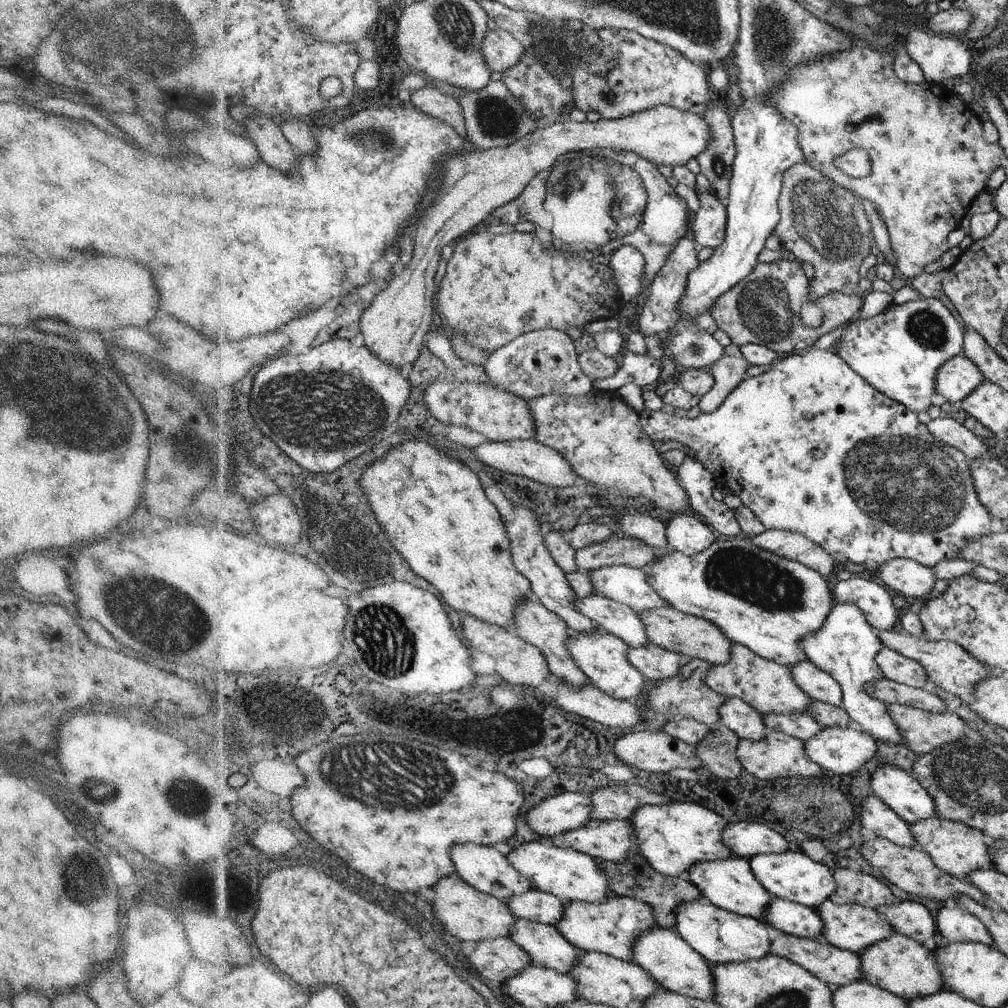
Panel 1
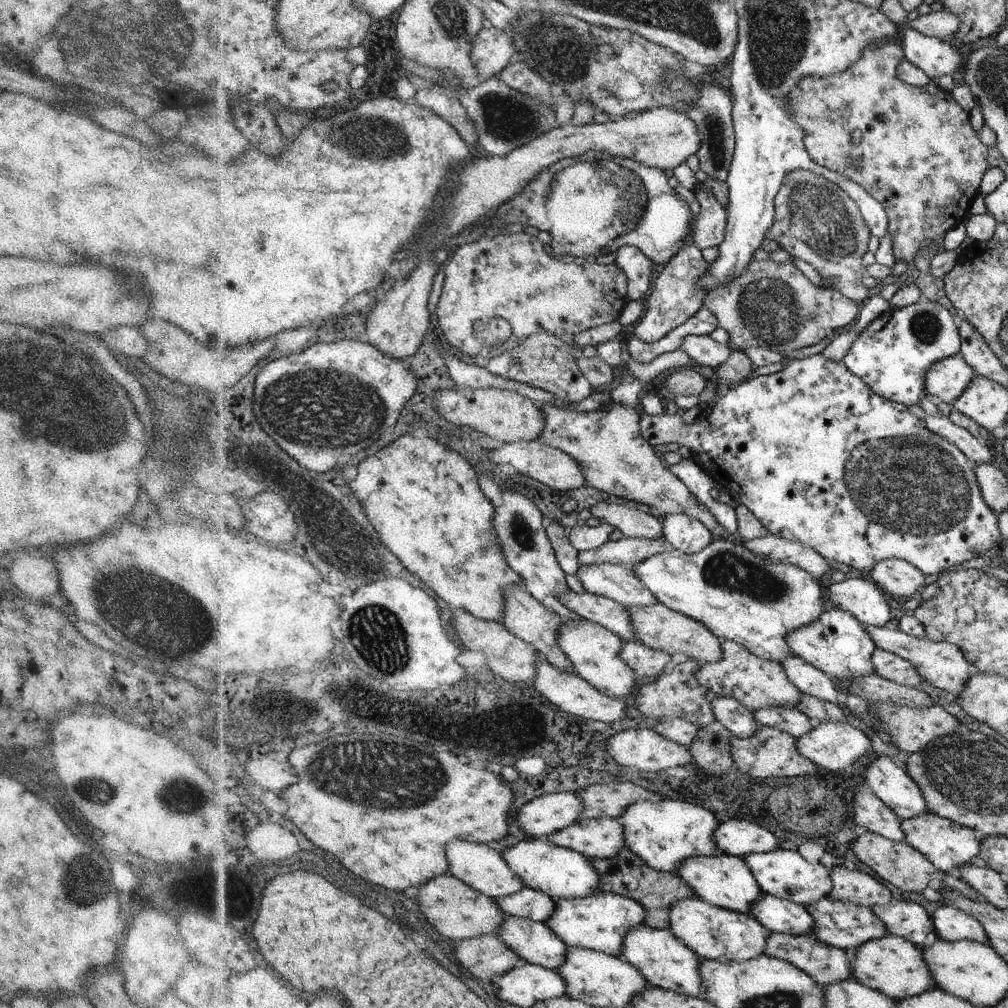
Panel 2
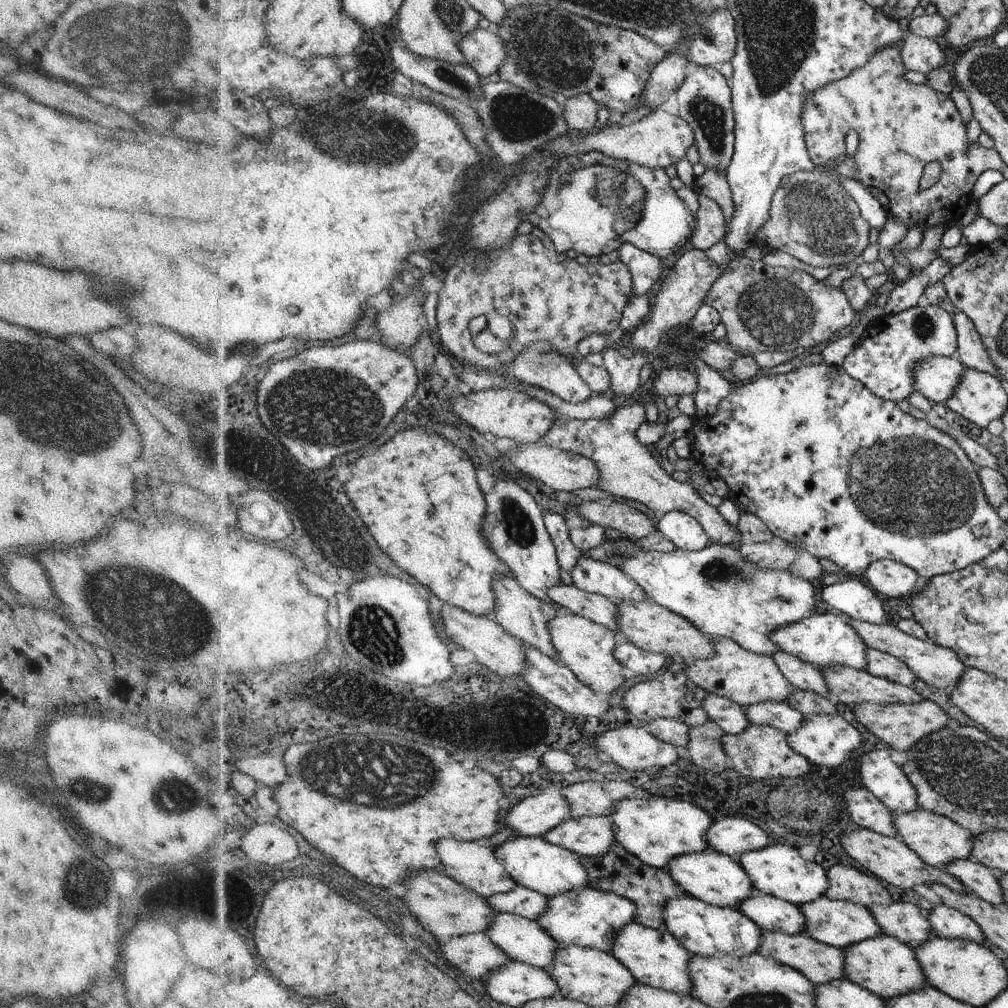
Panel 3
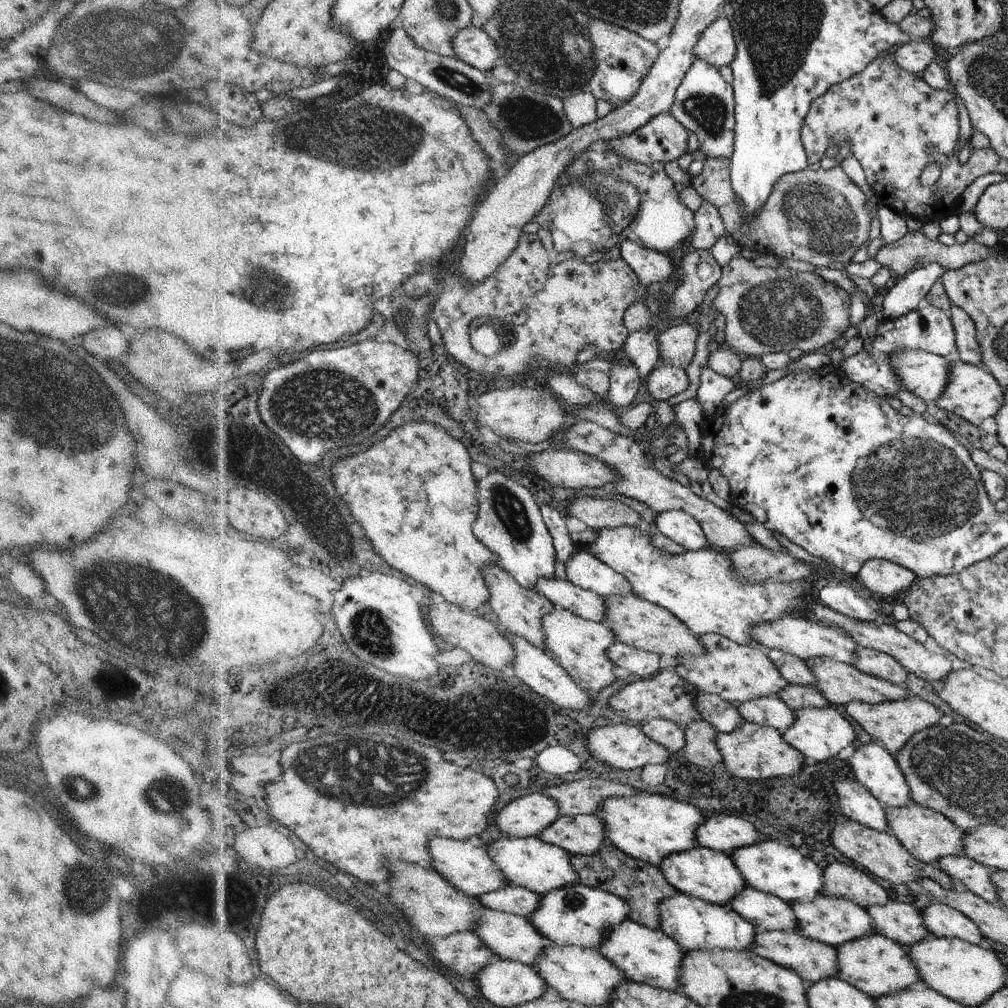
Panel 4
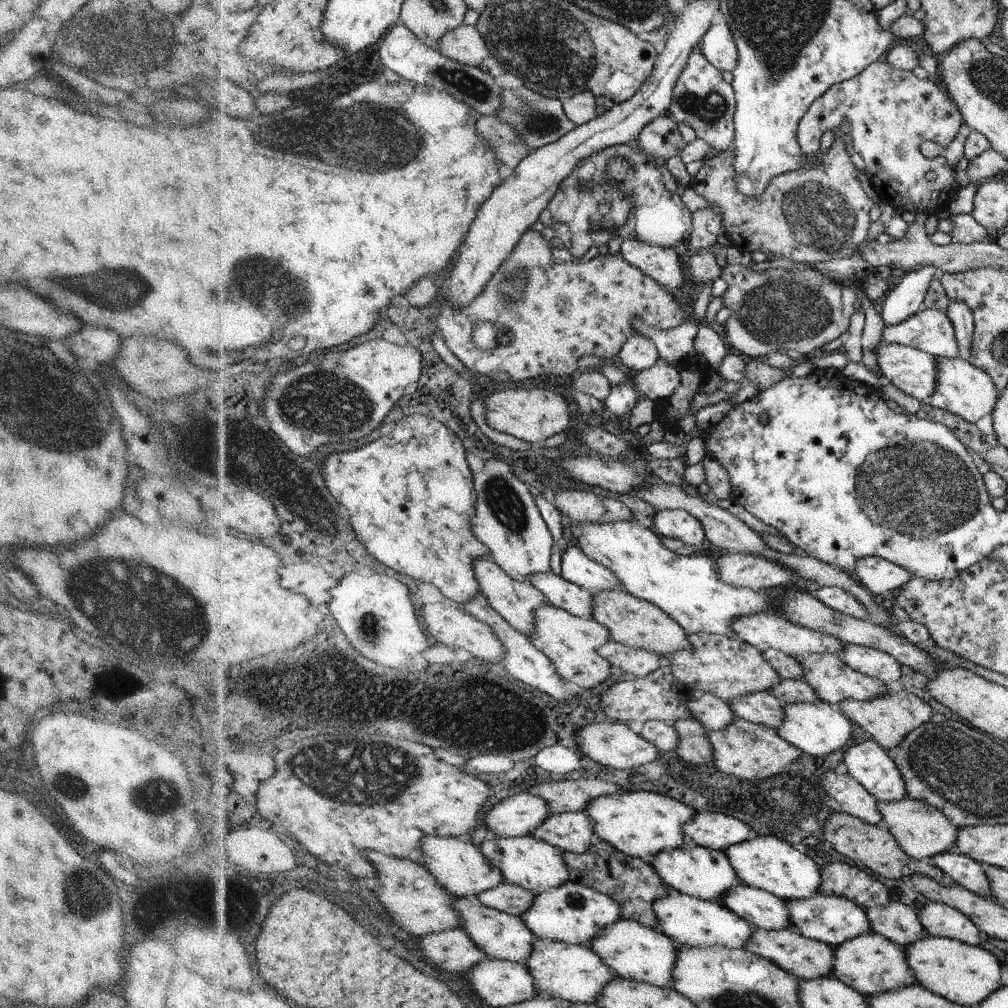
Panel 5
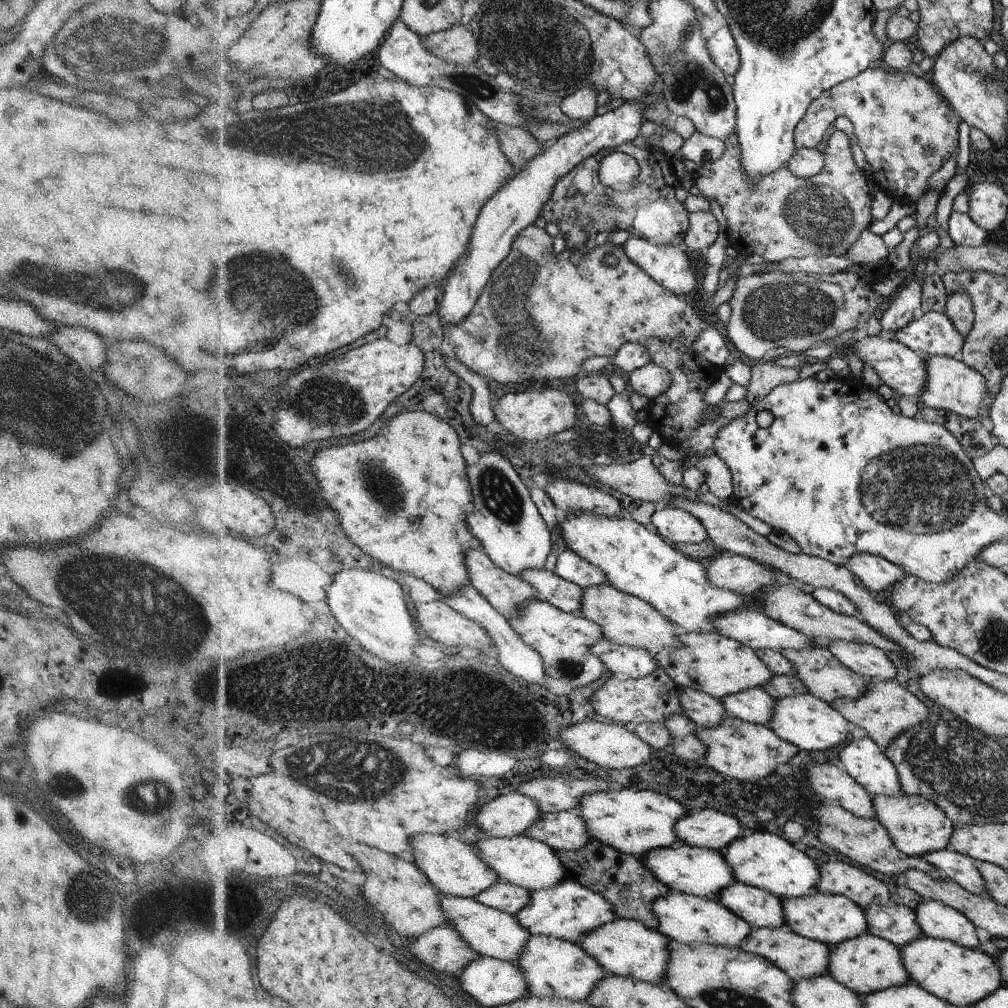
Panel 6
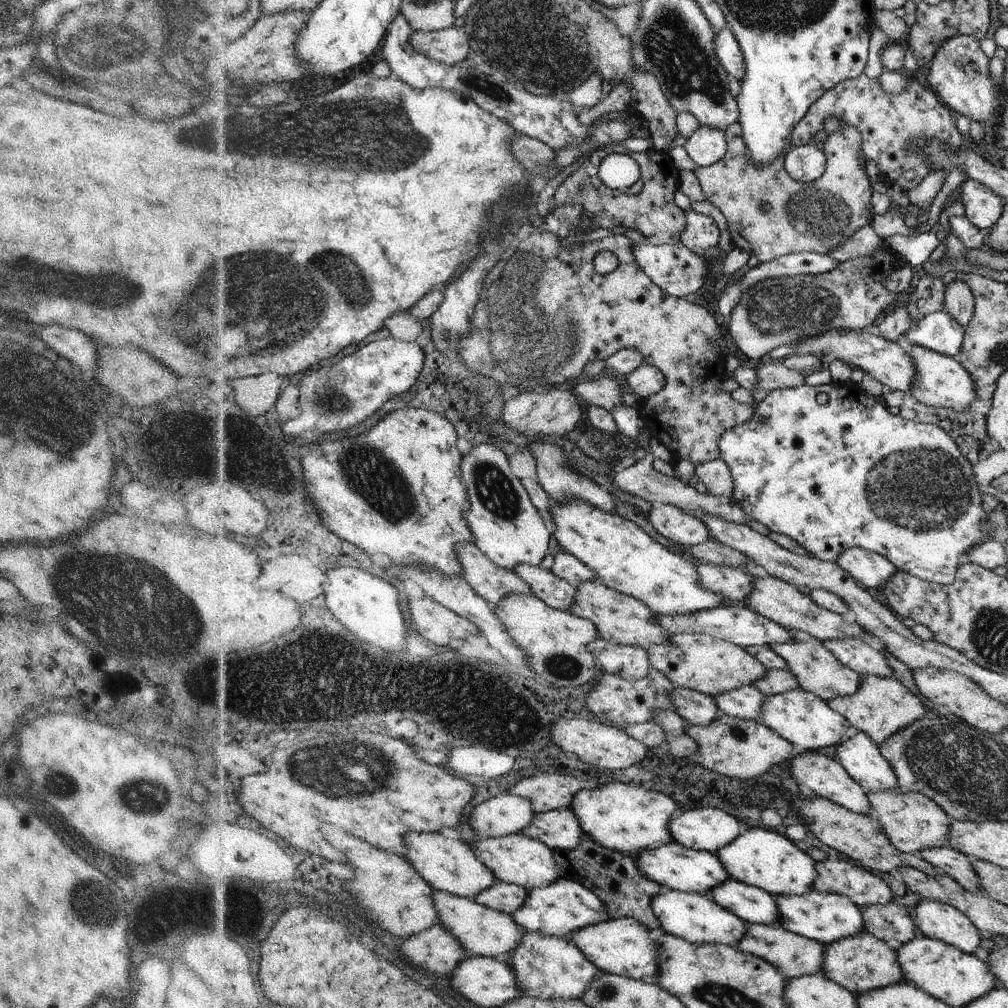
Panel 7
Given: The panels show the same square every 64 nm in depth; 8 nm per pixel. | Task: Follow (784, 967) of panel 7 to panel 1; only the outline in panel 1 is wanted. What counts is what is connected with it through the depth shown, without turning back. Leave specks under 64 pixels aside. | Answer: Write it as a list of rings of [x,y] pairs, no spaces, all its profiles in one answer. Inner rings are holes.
[[[773,933],[770,955],[781,956],[803,966],[810,974],[816,975],[830,988],[846,986],[850,982],[856,982],[863,978],[863,970],[860,970],[860,954],[849,950],[842,950],[823,940],[822,938],[800,938],[788,933]]]

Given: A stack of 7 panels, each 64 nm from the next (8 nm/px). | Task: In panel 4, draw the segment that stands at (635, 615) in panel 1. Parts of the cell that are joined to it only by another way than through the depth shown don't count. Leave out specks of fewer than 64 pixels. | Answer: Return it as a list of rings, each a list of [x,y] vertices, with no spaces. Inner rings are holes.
[[[540,578],[536,590],[555,606],[572,611],[583,619],[602,623],[606,618],[606,602],[602,595],[586,590],[560,578]]]

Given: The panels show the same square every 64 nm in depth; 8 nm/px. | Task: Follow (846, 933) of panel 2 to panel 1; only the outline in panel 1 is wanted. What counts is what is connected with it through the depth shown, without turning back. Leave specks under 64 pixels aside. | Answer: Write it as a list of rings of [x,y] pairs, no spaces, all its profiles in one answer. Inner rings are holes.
[[[828,899],[816,908],[816,912],[823,918],[824,923],[821,938],[842,950],[862,954],[868,946],[886,940],[894,932],[894,927],[873,907],[836,904]]]

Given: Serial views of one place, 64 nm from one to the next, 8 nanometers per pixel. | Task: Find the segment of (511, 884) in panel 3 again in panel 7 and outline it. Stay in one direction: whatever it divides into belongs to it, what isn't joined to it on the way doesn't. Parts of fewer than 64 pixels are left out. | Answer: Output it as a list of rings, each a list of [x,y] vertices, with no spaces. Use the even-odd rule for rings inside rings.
[[[412,832],[407,835],[407,859],[414,864],[418,872],[437,890],[474,899],[495,884],[495,874],[483,861],[476,858],[471,845],[461,839],[452,839],[444,834]]]

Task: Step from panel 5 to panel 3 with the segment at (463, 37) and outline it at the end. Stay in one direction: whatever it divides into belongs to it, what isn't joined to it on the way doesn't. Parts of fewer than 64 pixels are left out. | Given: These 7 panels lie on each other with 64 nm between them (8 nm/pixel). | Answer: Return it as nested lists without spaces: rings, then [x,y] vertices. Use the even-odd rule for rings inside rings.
[[[476,28],[463,41],[465,62],[487,81],[495,77],[498,70],[509,60],[505,43],[494,29]]]

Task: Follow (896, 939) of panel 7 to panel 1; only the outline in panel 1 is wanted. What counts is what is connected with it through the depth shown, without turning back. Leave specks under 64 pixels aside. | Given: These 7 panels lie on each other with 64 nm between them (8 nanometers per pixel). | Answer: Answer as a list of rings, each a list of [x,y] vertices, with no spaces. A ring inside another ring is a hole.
[[[897,900],[890,906],[880,906],[879,914],[894,927],[894,932],[916,939],[930,940],[936,934],[936,922],[924,904],[910,900]]]

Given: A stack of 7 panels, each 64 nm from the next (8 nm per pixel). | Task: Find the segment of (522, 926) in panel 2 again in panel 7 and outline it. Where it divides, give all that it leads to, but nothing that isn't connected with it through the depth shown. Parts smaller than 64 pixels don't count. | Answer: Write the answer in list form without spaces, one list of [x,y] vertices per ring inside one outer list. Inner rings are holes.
[[[436,889],[433,897],[442,918],[441,925],[456,935],[469,955],[506,959],[520,944],[520,938],[523,938],[524,931],[512,915],[482,906],[475,899],[442,890]]]

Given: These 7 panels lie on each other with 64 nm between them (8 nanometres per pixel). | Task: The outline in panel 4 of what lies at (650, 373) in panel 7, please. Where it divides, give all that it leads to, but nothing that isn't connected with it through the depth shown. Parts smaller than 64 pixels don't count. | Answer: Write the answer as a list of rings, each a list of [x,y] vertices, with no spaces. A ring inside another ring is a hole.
[[[659,363],[650,376],[644,378],[646,389],[655,401],[655,405],[662,400],[669,400],[676,394],[684,392],[690,381],[683,368]]]

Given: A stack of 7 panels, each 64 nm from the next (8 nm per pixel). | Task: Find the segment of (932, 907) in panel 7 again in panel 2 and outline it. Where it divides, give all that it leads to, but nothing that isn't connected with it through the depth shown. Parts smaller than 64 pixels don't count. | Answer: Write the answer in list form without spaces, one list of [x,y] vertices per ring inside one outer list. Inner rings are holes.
[[[944,903],[935,910],[936,932],[938,938],[945,941],[971,940],[976,942],[988,942],[987,931],[984,930],[979,919],[966,914]]]

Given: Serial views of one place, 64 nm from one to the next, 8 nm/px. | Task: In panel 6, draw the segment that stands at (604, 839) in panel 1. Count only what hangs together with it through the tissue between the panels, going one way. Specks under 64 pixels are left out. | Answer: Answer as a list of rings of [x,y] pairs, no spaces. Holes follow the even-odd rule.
[[[578,807],[574,810],[543,813],[523,834],[548,843],[556,852],[580,850],[591,838]]]

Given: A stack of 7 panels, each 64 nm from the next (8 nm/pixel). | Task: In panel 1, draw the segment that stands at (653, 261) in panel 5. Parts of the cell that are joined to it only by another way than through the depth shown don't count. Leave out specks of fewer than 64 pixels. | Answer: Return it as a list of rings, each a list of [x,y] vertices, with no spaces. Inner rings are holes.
[[[622,245],[617,248],[610,258],[609,265],[616,276],[616,286],[620,286],[620,294],[624,303],[635,300],[642,292],[642,278],[644,278],[644,266],[646,260],[637,248],[632,245]]]

